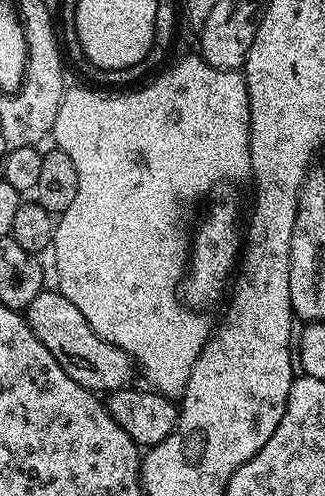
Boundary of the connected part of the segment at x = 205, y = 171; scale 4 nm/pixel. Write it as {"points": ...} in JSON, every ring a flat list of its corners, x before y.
{"points":[[193,55,193,57,185,57,178,65,170,67,166,73,161,73,157,78,154,79,150,85,145,85,142,89,137,89,134,93,100,93,97,89,73,89,73,87,66,88,65,97,61,100,61,106,57,112,57,118,53,124,53,131,51,134,52,140,54,141,56,148,62,149,67,156,71,159,71,163,75,163,75,171,79,175,79,191,75,191,75,203,71,203,71,207,67,207,67,211,60,214,56,218,55,228,53,231,53,244,51,246,51,254,53,253,53,261,57,264,57,285,56,288,64,295,67,299,71,299,71,303,75,303,75,307,79,307,79,311,83,311,83,319,87,319,87,323,91,323,91,331,95,331,95,335,99,335,99,339,103,339,107,343,111,343,115,347,119,347,122,351,131,358,139,370,142,373,148,383,154,390,161,393,162,396,177,399,180,398,181,394,184,393,187,387,187,379,191,375,191,367,195,363,195,359,199,355,199,351,202,347,208,343,211,336,211,321,204,316,204,312,196,309,186,307,179,300,179,282,182,280,183,274,187,269,187,258,189,250,191,248,190,238,187,236,187,229,185,233,185,221,184,217,189,213,189,204,192,201,197,201,200,197,205,197,209,192,212,191,216,185,225,185,228,181,241,181,246,180,247,174,249,173,249,164,251,163,251,151,249,150,249,96,247,95,247,87,245,86,245,78,240,72,232,69,216,69,211,67,200,55]]}

